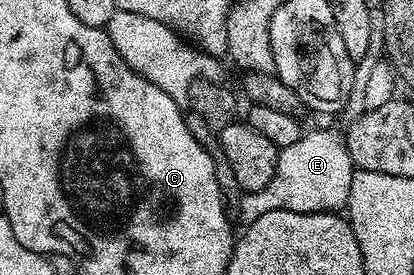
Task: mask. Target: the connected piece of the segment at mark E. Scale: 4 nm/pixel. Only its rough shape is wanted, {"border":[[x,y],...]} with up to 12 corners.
{"border":[[334,129],[278,150],[276,175],[236,202],[268,211],[346,209],[355,167]]}

